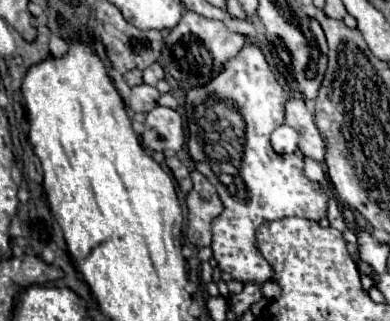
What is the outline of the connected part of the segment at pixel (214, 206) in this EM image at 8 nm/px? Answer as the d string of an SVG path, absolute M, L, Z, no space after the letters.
M192 171L192 183L194 187L186 197L188 215L185 235L192 245L206 247L212 241L210 223L214 217L218 217L224 211L224 205L216 189L210 185L210 181L202 173Z

